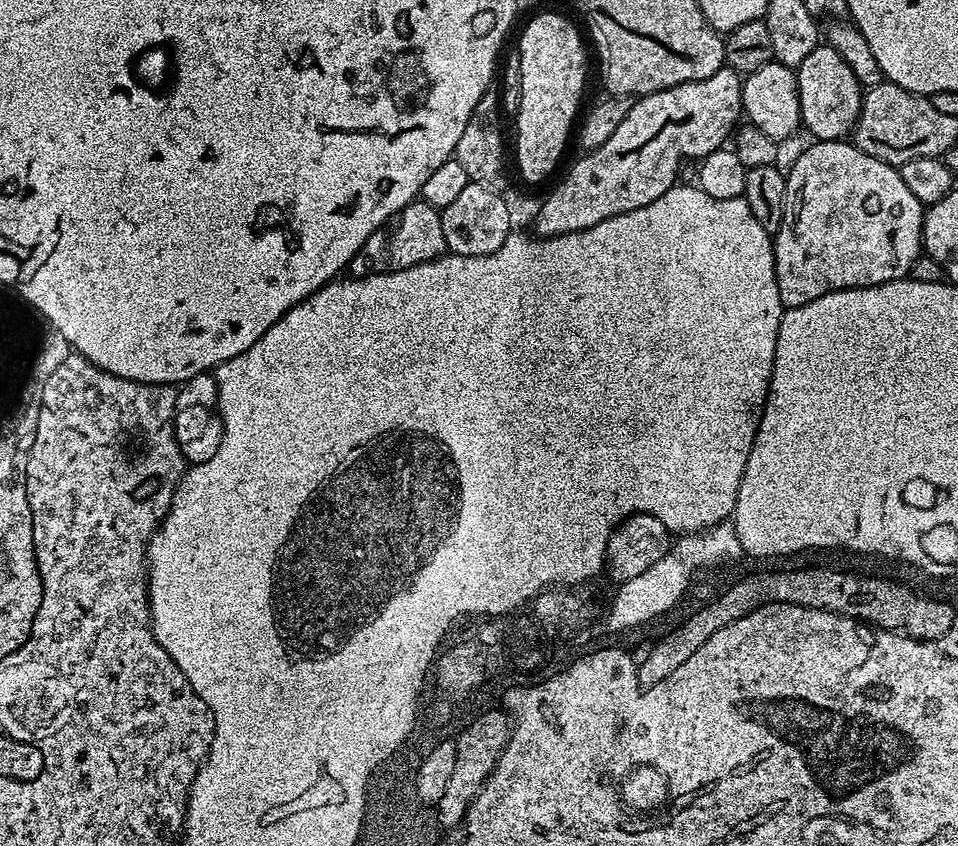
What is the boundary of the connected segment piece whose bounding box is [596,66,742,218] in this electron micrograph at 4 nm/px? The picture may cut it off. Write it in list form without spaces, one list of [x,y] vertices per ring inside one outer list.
[[[730,67],[719,68],[710,78],[679,84],[649,96],[641,96],[614,130],[616,142],[602,142],[600,151],[600,208],[610,208],[610,218],[650,206],[676,183],[683,160],[699,161],[714,150],[725,147],[732,127],[742,120],[742,76]]]

